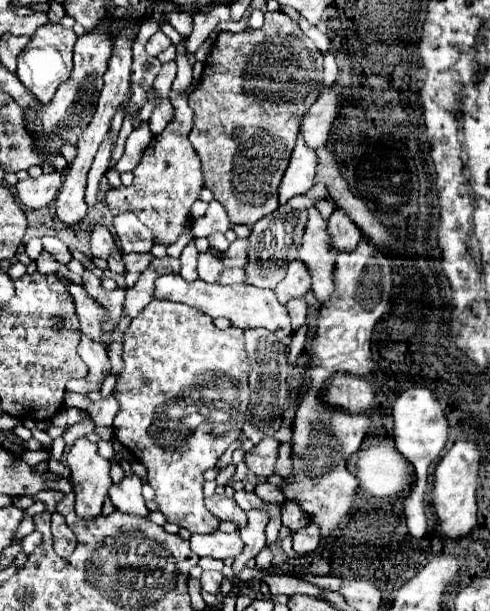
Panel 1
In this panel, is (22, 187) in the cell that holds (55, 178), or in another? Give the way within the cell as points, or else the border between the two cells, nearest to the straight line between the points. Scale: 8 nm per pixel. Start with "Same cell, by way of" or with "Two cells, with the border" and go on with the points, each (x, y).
Same cell, by way of (38, 185)

